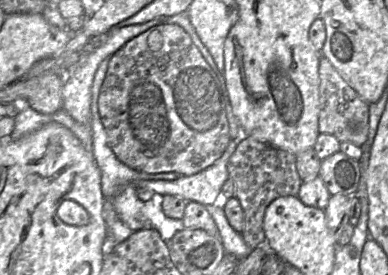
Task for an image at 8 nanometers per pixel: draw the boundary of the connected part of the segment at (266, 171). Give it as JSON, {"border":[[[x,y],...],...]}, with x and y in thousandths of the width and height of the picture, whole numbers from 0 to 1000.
{"border":[[[621,495],[603,556],[590,575],[585,615],[590,647],[606,673],[606,709],[629,771],[629,833],[621,858],[649,905],[683,891],[678,833],[688,749],[727,713],[765,713],[776,655],[763,611],[763,564],[704,535],[639,495]]]}

